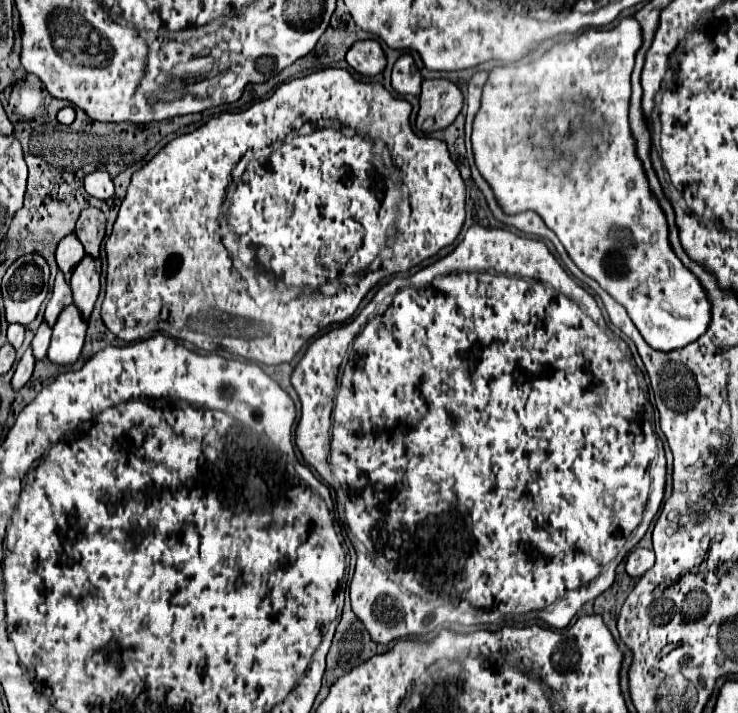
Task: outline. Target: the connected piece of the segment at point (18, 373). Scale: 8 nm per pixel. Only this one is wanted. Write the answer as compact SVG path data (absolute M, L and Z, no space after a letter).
M27 349L23 353L23 357L19 359L19 363L15 367L15 373L13 373L13 379L11 379L11 387L15 391L19 391L29 381L31 373L33 373L33 365L35 365L35 357L31 355L31 349Z

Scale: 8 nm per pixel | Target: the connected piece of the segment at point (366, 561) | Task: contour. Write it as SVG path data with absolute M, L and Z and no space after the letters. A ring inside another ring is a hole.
M481 225L469 227L465 239L447 257L423 267L413 277L394 277L375 293L375 297L351 323L319 335L307 347L305 355L291 373L291 385L301 401L301 419L295 429L295 443L303 459L315 467L324 482L331 487L339 483L349 489L344 518L348 538L357 554L355 572L349 585L353 613L363 621L371 639L379 645L387 645L399 637L427 635L443 623L501 623L505 619L503 615L529 611L541 611L547 615L545 609L549 605L555 607L553 613L557 615L553 615L553 619L545 617L545 623L565 629L581 605L593 601L601 595L601 591L611 587L615 581L615 569L621 563L617 559L621 547L633 531L638 541L645 535L663 501L667 483L663 442L661 439L657 441L653 429L653 407L649 419L649 397L639 387L635 366L621 353L619 343L613 339L614 333L608 329L595 298L579 287L559 265L559 253L553 243L526 233L521 236L526 237L503 229L485 229ZM343 361L345 369L337 391L337 373ZM461 601L467 601L471 609L457 609L455 605Z

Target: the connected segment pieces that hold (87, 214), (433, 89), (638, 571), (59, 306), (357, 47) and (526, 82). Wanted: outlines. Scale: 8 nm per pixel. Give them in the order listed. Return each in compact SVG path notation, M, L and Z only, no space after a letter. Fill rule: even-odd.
M87 207L85 211L81 211L75 235L85 247L87 255L99 257L99 247L105 237L105 215L95 207Z
M425 79L419 97L417 127L421 129L427 119L433 121L431 131L445 129L455 121L463 107L463 95L459 87L447 79Z
M633 549L627 557L627 573L631 577L641 577L655 563L655 553L651 549Z
M57 273L55 285L53 285L53 295L51 295L51 299L49 299L49 303L47 303L47 311L45 311L45 323L47 323L49 327L53 327L55 321L57 321L57 317L59 317L59 313L61 313L65 307L69 307L71 303L73 303L73 299L71 299L71 287L69 287L69 283L63 279L63 275Z
M359 41L347 51L347 63L357 73L373 77L385 69L385 53L377 41Z
M625 17L613 29L587 29L587 31L583 31L581 35L577 35L577 37L573 37L569 41L561 41L565 38L565 35L575 35L577 32L559 33L557 37L545 39L539 45L535 45L519 61L510 61L509 65L495 67L495 69L489 71L489 77L487 77L487 81L483 85L481 106L479 111L477 111L477 115L475 115L475 121L473 121L471 145L473 145L475 165L477 165L479 173L481 173L481 177L493 189L495 199L497 199L501 211L505 215L517 215L517 213L523 213L523 211L535 211L545 221L545 225L555 231L555 235L563 243L563 247L569 253L569 257L573 259L573 263L585 275L589 275L591 279L595 279L611 297L615 297L627 309L631 321L635 323L635 327L639 329L639 333L643 335L643 339L653 349L659 349L659 351L681 349L681 347L693 343L695 339L699 339L709 329L709 323L711 323L711 301L707 297L707 291L699 283L699 279L679 261L679 257L671 249L671 243L669 243L669 225L667 225L665 213L663 213L657 197L649 189L649 181L647 181L647 175L643 171L643 163L637 157L635 139L633 139L633 133L631 133L631 127L629 127L631 71L633 71L633 65L635 65L635 53L643 45L643 33L641 33L639 21L635 17Z

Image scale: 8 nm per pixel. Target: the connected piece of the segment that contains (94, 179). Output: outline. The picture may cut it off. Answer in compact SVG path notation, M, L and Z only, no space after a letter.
M93 171L85 177L85 191L97 199L111 199L115 195L113 181L107 171Z

